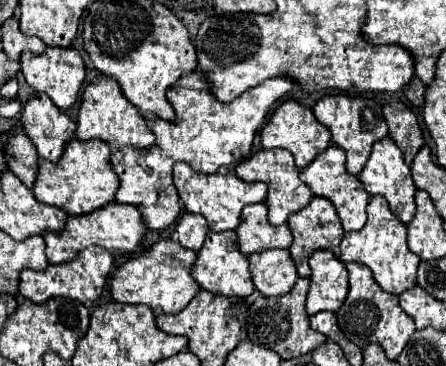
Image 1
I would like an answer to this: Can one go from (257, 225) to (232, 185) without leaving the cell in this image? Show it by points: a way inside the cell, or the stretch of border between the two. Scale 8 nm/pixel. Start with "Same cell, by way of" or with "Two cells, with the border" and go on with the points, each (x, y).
Two cells, with the border (235, 230), (239, 226), (241, 211), (243, 210), (243, 207), (246, 207), (250, 204), (265, 202)

